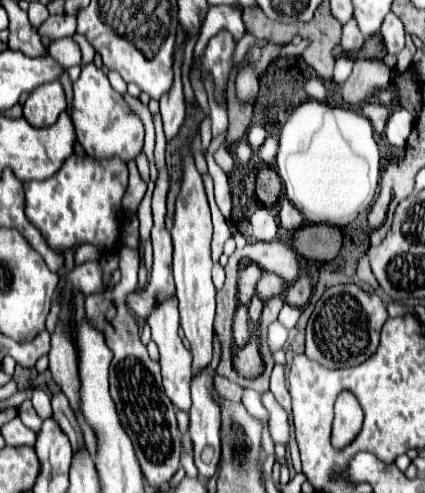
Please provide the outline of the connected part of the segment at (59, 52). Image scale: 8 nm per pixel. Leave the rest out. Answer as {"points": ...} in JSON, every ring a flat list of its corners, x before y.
{"points":[[72,38,54,40,50,44,50,48,48,48,48,54,52,54,56,58,56,62,62,62,64,68,70,68,70,66,82,62,80,48,78,48,78,44]]}

